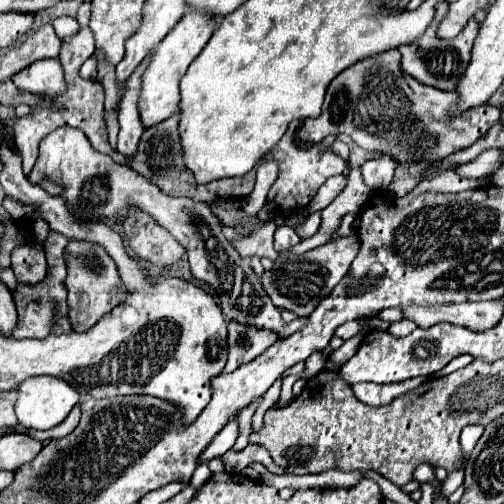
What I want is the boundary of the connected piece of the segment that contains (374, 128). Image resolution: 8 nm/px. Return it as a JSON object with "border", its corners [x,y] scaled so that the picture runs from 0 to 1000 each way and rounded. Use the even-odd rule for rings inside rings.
{"border":[[[774,97],[774,101],[762,101],[754,109],[726,113],[722,121],[710,121],[706,129],[698,129],[698,133],[683,137],[679,145],[671,145],[659,157],[659,165],[647,181],[647,200],[639,208],[639,228],[631,236],[599,240],[599,248],[591,256],[591,276],[607,288],[611,284],[627,288],[651,268],[687,264],[718,296],[726,296],[734,304],[770,304],[794,327],[802,327],[817,339],[825,331],[825,323],[837,319],[837,315],[865,319],[865,315],[881,315],[881,312],[889,312],[905,300],[937,292],[994,234],[994,216],[984,216],[976,208],[952,208],[952,212],[933,216],[921,228],[901,236],[893,228],[893,212],[905,204],[905,196],[909,196],[905,185],[889,185],[889,181],[877,181],[877,177],[837,169],[825,157],[817,157],[813,149],[802,149],[798,137],[794,137],[790,97]]]}

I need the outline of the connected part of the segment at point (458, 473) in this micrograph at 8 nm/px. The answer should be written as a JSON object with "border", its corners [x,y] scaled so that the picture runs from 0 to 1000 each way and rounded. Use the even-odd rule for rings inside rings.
{"border":[[[913,927],[901,931],[901,938],[893,938],[889,950],[877,958],[877,962],[881,962],[881,966],[877,966],[877,982],[889,986],[909,962],[917,962],[917,946],[921,946],[921,931],[913,931]]]}

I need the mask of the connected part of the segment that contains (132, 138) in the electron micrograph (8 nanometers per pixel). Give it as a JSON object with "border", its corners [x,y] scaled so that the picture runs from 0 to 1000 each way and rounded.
{"border":[[[294,113],[290,121],[282,121],[282,129],[262,145],[262,153],[250,161],[250,181],[238,204],[238,224],[234,224],[234,244],[238,244],[238,264],[234,264],[234,300],[262,315],[270,308],[274,284],[278,284],[278,268],[286,264],[274,216],[270,216],[270,192],[278,181],[278,153],[286,133],[294,129]]]}

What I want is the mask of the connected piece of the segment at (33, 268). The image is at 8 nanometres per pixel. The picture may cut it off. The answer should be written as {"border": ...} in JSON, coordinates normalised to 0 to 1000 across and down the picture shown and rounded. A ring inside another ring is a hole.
{"border":[[[79,482],[44,486],[24,502],[24,538],[40,562],[71,565],[91,550],[91,510]]]}

